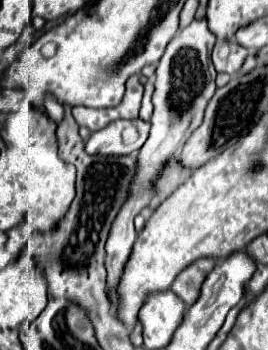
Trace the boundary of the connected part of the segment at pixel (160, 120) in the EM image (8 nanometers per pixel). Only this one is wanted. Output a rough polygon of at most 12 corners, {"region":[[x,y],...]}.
{"region":[[206,19],[156,67],[152,129],[106,241],[108,289],[172,155],[216,91]]}

